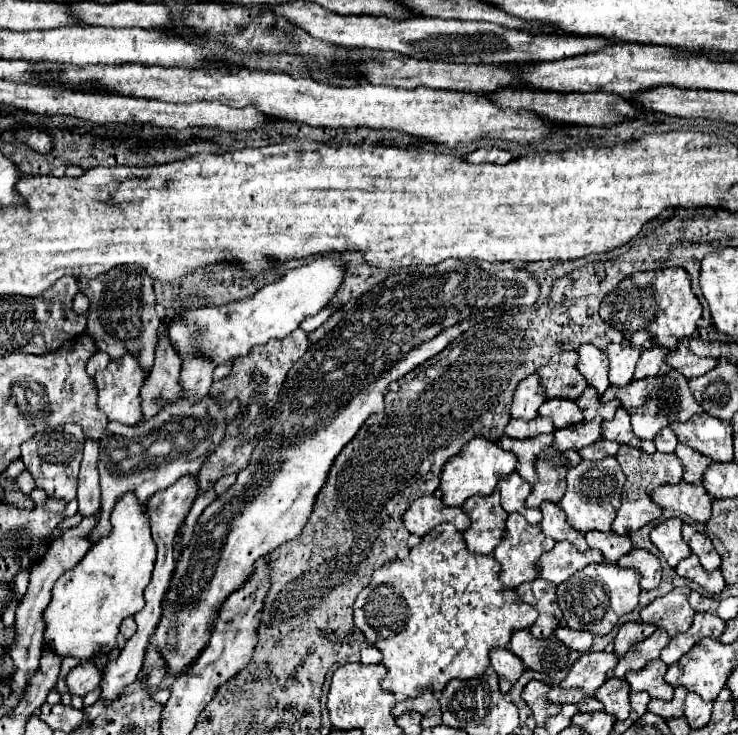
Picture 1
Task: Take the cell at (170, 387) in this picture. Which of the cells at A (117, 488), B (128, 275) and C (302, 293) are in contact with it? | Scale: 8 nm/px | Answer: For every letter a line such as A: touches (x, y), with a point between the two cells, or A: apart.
A: touches (152, 415)
B: touches (156, 353)
C: touches (173, 346)

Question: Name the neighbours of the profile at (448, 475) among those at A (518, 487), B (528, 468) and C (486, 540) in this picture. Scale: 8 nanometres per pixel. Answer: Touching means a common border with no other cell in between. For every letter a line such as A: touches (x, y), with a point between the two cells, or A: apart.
A: touches (502, 477)
B: touches (510, 452)
C: touches (479, 495)

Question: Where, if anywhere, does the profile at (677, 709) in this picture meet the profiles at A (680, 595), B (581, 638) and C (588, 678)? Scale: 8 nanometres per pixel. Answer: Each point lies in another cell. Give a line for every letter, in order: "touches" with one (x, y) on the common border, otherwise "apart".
A: apart
B: apart
C: apart

